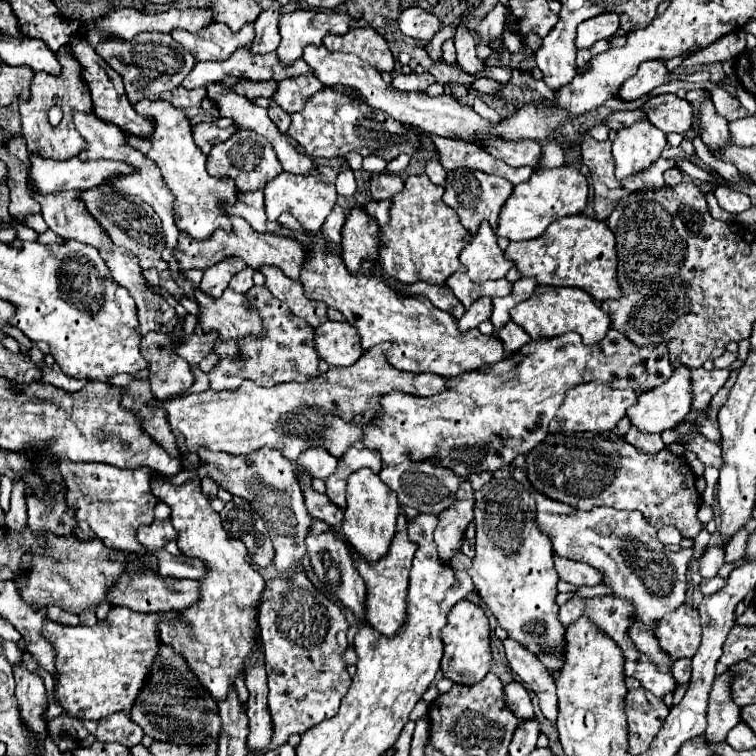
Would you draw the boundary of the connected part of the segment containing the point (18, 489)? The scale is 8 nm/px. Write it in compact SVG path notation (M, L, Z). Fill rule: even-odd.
M15 483L11 493L11 509L5 515L5 527L13 531L25 531L27 529L27 505L23 495L23 483Z

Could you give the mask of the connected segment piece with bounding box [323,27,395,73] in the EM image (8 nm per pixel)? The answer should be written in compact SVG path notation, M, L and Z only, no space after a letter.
M371 27L363 29L351 29L345 35L327 35L323 39L323 45L329 51L345 51L361 57L377 71L393 71L395 59L387 47L387 41Z

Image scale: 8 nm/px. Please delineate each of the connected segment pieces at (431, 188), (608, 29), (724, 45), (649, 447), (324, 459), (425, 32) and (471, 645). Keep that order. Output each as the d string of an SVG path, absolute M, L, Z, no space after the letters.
M415 175L407 177L405 181L405 191L399 193L399 197L393 197L391 203L391 221L381 227L381 237L385 241L383 253L381 253L381 267L383 271L401 281L401 283L417 283L417 281L427 281L433 285L443 285L449 275L461 269L459 263L459 253L461 249L471 241L471 231L467 231L461 223L457 213L443 203L443 187L433 185L429 177L425 175Z
M601 13L597 17L591 17L583 21L577 27L577 39L575 45L579 49L589 49L595 41L613 37L619 29L619 13Z
M741 29L741 31L735 31L735 33L729 33L729 35L721 37L719 41L711 43L709 47L692 56L686 57L681 67L683 69L689 69L689 67L696 65L733 61L743 51L745 51L745 31Z
M631 427L627 431L625 441L635 445L637 449L643 449L643 453L657 453L657 451L661 451L665 447L659 433L643 433L637 427Z
M307 449L305 453L299 455L297 465L307 465L307 471L313 477L327 479L329 475L333 475L337 471L339 459L333 457L331 453L327 453L327 449Z
M409 7L399 15L399 29L413 39L431 39L441 29L441 23L433 13Z
M463 599L447 615L447 625L441 629L441 639L445 643L445 655L441 661L441 671L455 683L475 685L483 681L491 667L491 639L489 639L489 619L485 611Z

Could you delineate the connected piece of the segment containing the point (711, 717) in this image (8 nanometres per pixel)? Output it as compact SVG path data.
M723 673L715 679L709 693L709 713L707 713L707 739L711 743L721 743L727 739L727 733L741 721L741 707L731 701L729 695L731 673Z

